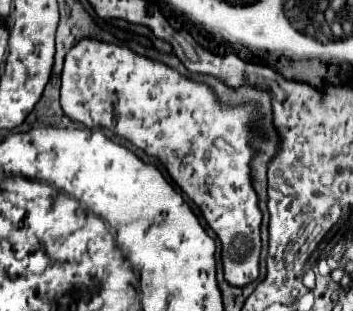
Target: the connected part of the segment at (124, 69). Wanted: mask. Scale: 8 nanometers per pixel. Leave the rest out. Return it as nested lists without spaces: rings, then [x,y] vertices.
[[[82,38],[68,50],[64,60],[60,106],[70,120],[80,122],[88,128],[106,128],[126,138],[148,156],[158,158],[168,170],[170,178],[200,208],[204,220],[222,242],[224,280],[230,286],[242,288],[258,278],[262,248],[262,212],[258,208],[258,194],[252,184],[250,162],[258,154],[258,148],[252,144],[252,140],[268,140],[268,136],[258,128],[260,116],[256,104],[228,106],[216,96],[216,92],[208,84],[190,80],[178,70],[166,66],[164,62],[140,56],[128,46],[110,44],[96,38]]]

